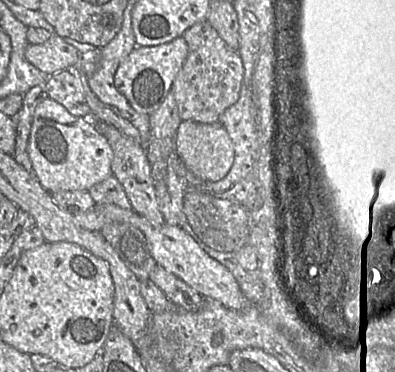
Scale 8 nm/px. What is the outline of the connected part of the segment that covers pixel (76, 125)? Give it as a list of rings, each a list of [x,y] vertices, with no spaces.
[[[51,98],[42,100],[34,111],[28,154],[32,172],[51,194],[60,191],[89,191],[113,174],[113,149],[107,137],[89,118],[72,115]]]

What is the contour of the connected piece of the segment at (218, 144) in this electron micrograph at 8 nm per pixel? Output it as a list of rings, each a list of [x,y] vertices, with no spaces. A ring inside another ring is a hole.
[[[183,121],[178,126],[175,140],[175,153],[184,166],[199,179],[215,182],[222,179],[234,162],[234,146],[226,129],[220,123],[198,123]]]

